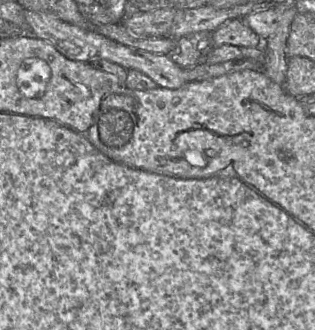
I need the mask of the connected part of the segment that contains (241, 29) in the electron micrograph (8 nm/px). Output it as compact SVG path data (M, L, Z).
M234 18L212 32L214 47L234 45L243 47L262 46L262 38L256 34L243 18Z

